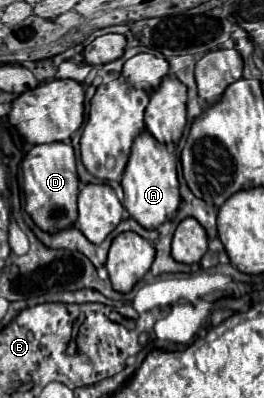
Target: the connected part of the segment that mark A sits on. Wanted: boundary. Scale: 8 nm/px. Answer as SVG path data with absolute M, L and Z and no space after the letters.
M143 131L135 139L121 185L123 185L123 193L125 193L123 207L141 227L157 229L161 223L175 217L179 203L181 203L179 179L177 178L177 157L163 143L155 141L155 137L151 137L151 133Z

